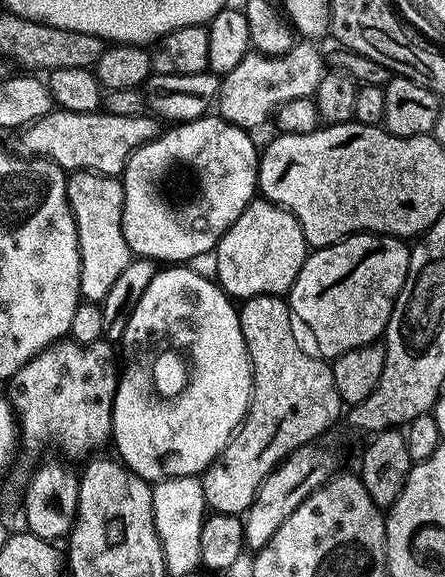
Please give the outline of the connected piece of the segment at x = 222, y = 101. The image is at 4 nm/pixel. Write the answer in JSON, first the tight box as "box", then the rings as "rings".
{"box":[217,41,325,129],"rings":[[[299,41],[289,53],[266,56],[249,53],[241,61],[241,65],[229,69],[227,75],[219,81],[217,96],[217,115],[234,127],[252,129],[270,120],[276,108],[285,101],[293,101],[297,97],[311,97],[319,90],[319,83],[325,74],[323,59],[314,51],[308,42]]]}

